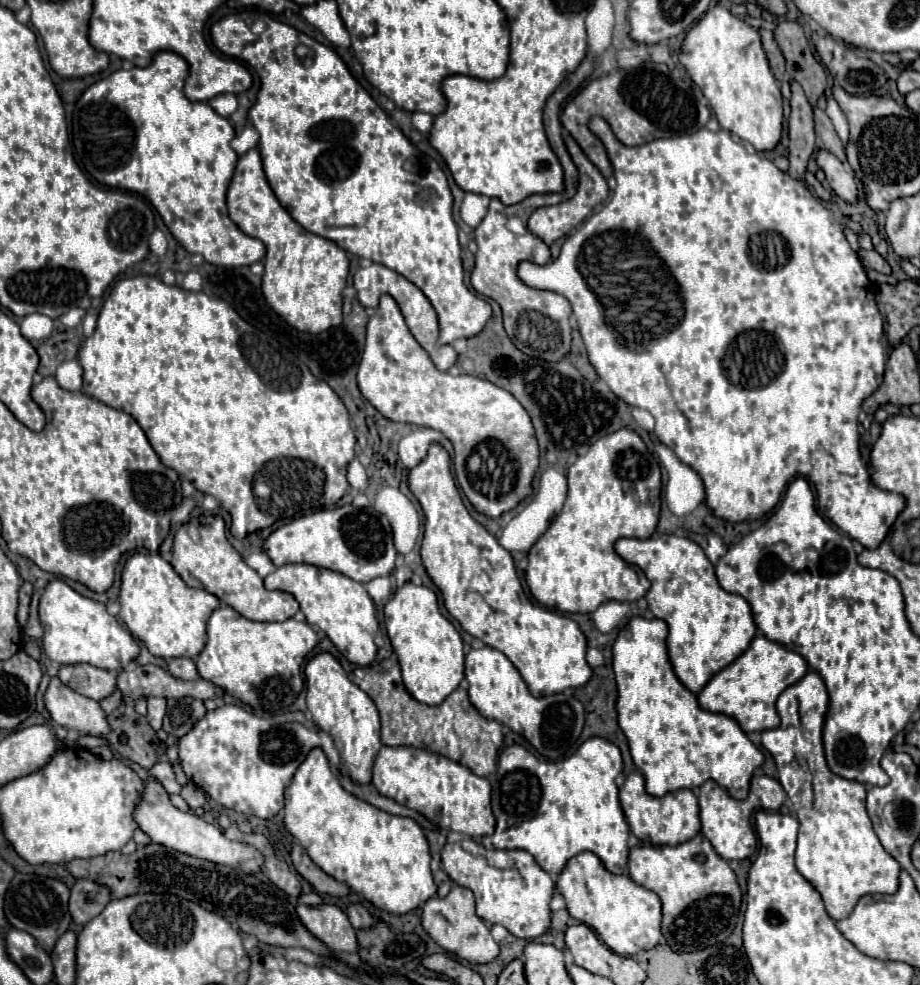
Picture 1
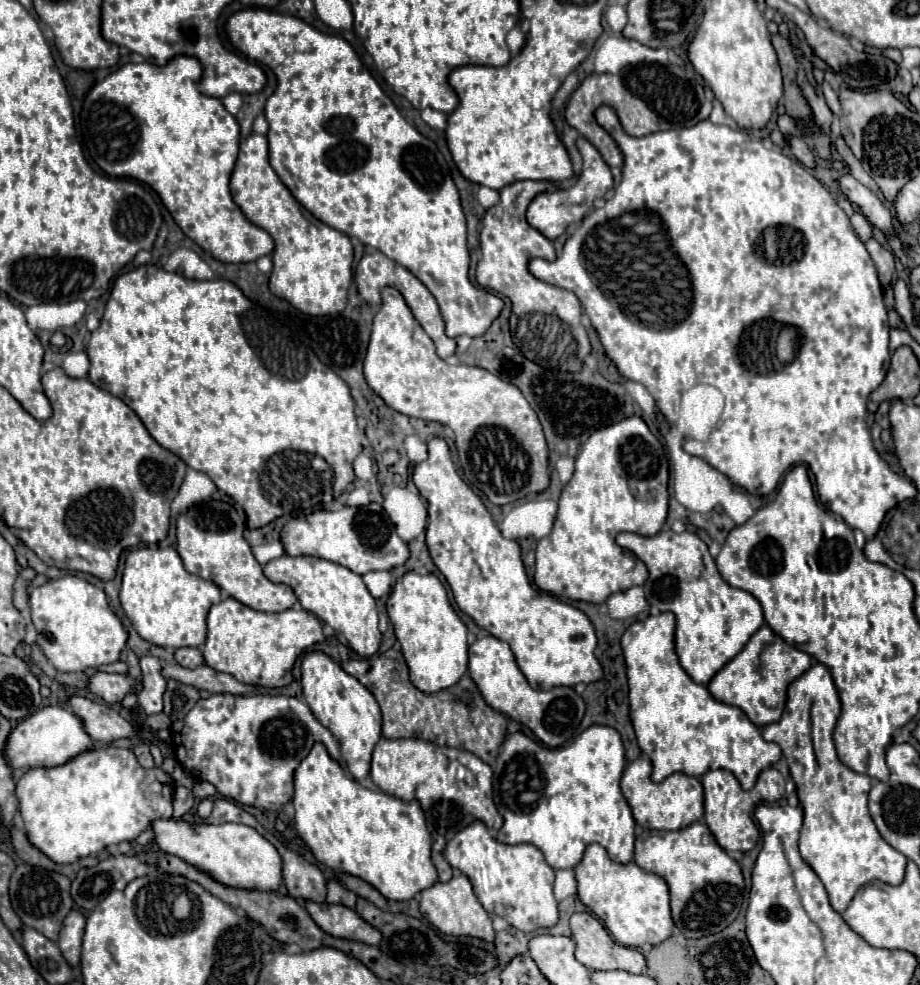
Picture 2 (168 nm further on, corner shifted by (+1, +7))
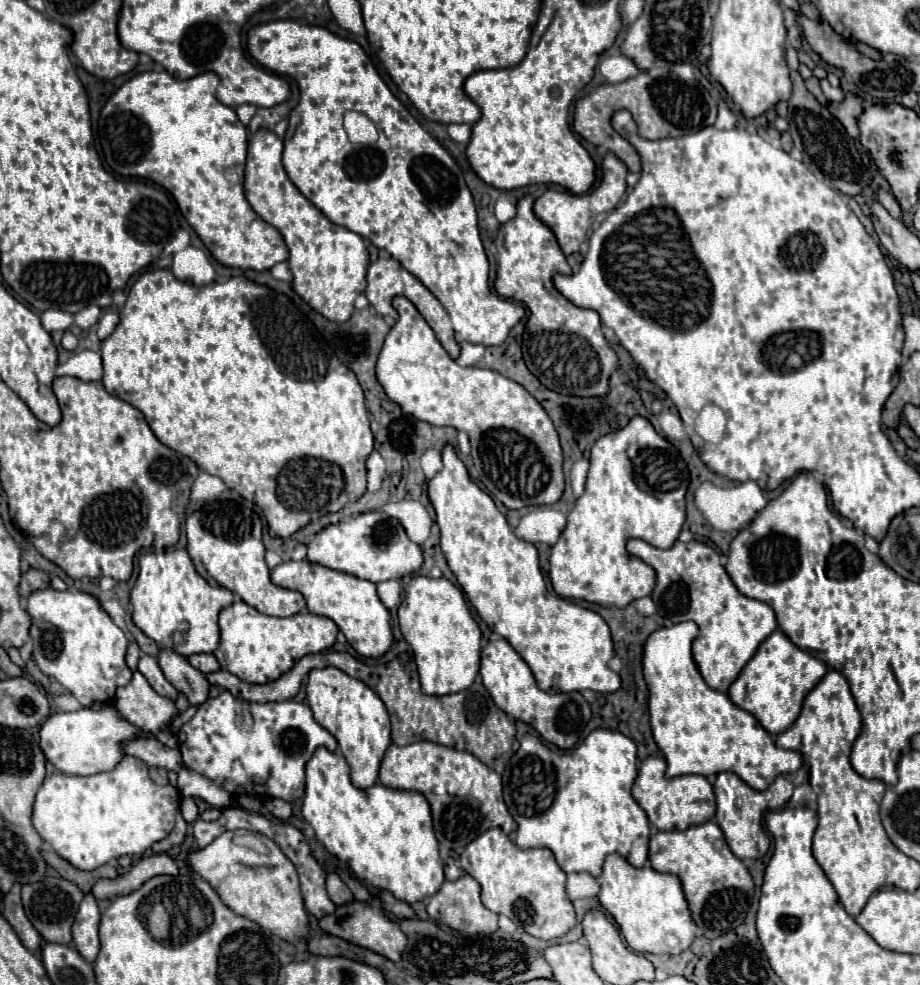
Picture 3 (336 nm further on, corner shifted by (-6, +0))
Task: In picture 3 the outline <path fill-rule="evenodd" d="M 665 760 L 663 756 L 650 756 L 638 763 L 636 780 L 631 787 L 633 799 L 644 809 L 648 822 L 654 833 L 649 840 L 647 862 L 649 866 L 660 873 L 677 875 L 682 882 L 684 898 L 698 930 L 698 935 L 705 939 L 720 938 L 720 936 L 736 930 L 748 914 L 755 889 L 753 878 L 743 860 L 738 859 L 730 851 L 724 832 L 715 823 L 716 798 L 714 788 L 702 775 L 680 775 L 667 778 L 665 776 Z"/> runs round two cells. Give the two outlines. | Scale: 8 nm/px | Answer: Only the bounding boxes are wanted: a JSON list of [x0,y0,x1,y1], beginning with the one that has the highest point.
[[631,756,716,831],[647,819,755,940]]

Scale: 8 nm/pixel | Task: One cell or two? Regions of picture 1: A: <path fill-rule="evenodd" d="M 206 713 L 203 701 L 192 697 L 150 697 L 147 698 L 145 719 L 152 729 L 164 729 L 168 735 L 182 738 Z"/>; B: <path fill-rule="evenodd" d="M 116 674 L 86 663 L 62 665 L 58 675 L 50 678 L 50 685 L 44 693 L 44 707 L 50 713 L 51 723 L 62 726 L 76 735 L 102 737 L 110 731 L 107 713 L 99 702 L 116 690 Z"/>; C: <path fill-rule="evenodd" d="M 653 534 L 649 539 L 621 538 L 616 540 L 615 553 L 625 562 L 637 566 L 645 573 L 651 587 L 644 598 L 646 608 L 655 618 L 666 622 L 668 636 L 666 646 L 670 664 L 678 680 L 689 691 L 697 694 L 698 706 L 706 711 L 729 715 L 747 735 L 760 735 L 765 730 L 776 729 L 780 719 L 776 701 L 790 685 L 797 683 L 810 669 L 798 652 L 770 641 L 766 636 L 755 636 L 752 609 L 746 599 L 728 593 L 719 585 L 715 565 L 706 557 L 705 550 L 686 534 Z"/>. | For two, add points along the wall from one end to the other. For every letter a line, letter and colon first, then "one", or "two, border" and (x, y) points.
A: two, border (167, 699), (162, 718), (163, 728)
B: two, border (57, 675), (73, 690), (99, 701)
C: two, border (755, 636), (748, 646), (733, 661), (718, 670), (697, 694)

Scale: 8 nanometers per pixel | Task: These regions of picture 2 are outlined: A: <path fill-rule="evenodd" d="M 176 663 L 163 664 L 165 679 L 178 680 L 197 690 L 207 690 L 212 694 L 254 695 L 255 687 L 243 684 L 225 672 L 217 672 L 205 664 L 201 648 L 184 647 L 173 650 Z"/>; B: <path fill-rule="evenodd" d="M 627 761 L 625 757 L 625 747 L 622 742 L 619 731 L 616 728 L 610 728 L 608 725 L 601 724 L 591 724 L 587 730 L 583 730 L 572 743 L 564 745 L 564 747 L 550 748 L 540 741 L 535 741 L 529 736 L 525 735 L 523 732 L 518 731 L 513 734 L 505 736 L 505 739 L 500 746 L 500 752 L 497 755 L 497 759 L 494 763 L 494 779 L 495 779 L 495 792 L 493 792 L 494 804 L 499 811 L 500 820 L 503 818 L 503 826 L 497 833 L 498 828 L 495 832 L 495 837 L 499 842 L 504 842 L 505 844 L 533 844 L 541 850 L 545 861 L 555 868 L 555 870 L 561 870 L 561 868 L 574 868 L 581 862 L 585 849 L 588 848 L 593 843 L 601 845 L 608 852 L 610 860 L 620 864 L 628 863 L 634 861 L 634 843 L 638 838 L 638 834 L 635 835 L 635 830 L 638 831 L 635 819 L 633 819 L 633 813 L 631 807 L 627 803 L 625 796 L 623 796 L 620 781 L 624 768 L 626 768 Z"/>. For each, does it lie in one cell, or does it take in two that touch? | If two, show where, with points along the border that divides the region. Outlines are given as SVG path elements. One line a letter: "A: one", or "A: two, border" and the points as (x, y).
A: two, border (176, 663), (184, 667), (196, 667), (204, 664)
B: one

